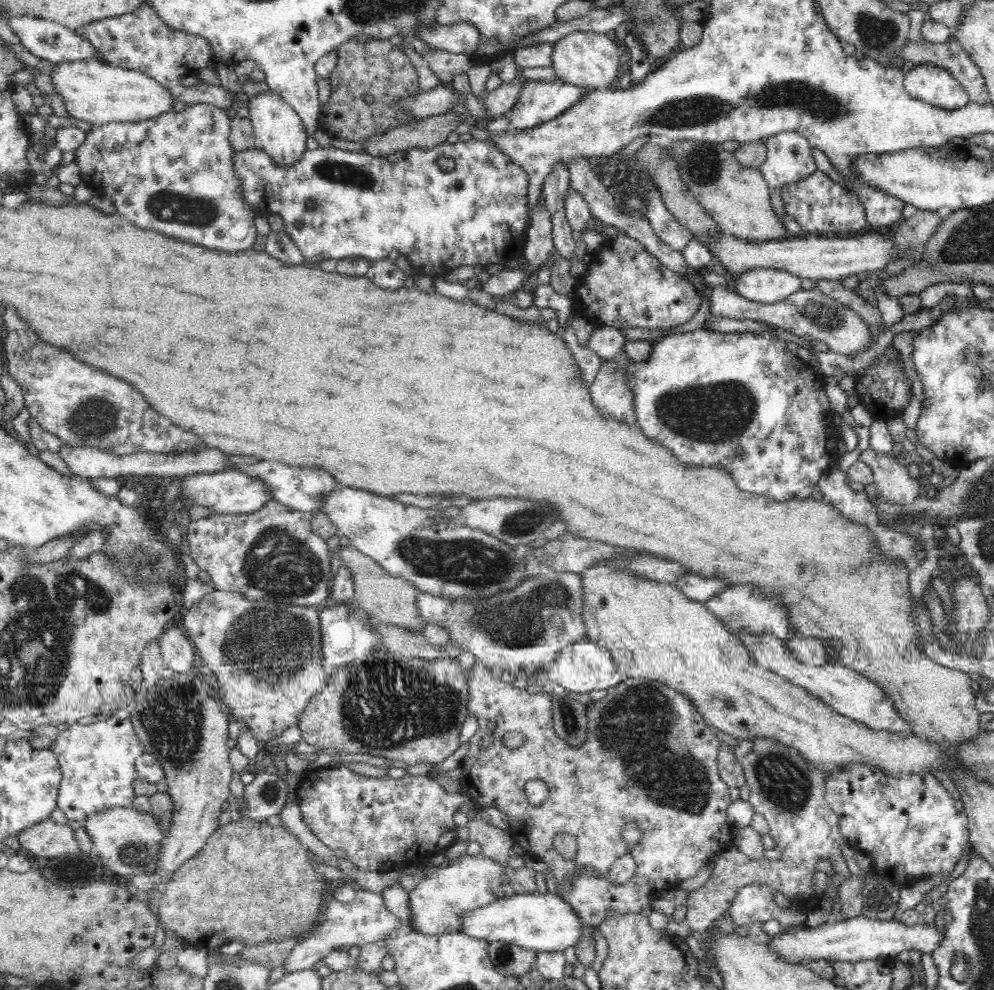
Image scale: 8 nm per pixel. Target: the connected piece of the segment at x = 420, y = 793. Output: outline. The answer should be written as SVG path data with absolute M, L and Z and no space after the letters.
M345 764L338 768L326 766L312 770L309 769L305 772L305 776L299 782L297 788L297 801L300 806L303 821L310 827L312 833L330 849L338 850L338 848L340 848L340 850L346 851L347 861L342 862L342 867L346 862L350 862L356 865L356 867L360 867L362 870L370 871L397 870L402 872L403 869L410 865L416 865L419 868L428 866L427 860L431 856L438 852L443 852L443 850L446 850L456 842L458 827L456 823L454 823L454 814L456 814L456 810L460 808L462 801L468 798L469 796L465 792L465 789L461 789L460 792L446 792L438 782L434 781L434 779L430 779L428 776L406 774L402 778L392 778L390 776L372 778L354 773L354 771L345 767Z

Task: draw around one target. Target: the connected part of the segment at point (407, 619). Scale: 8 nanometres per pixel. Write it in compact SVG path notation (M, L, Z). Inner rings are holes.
M350 544L342 550L340 550L339 558L342 561L342 564L348 565L352 571L354 571L354 584L356 588L354 590L353 602L356 605L363 608L367 611L367 614L372 618L376 617L380 622L385 624L392 624L411 632L412 634L423 634L426 624L429 624L428 620L420 613L418 604L417 604L417 592L419 591L411 582L404 580L403 578L398 578L392 576L382 565L378 564L373 558L370 558L368 555L363 552L358 551L356 548L350 546Z

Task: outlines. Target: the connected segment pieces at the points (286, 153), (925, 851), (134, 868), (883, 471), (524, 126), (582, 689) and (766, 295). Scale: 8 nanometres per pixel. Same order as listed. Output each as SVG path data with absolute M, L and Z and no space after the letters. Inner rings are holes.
M271 89L250 97L247 105L249 120L252 122L258 147L270 157L273 165L277 168L290 168L296 162L300 162L306 153L306 142L310 136L300 119L300 115L279 96L271 92Z
M850 766L844 772L834 772L825 779L826 801L840 817L840 829L848 844L871 858L872 869L878 875L903 886L913 885L928 876L946 876L954 869L969 840L969 820L962 800L955 799L932 774L896 778L885 776L867 766Z
M132 806L104 807L88 815L83 824L93 846L98 850L104 868L108 867L118 874L121 881L128 883L134 875L153 873L164 834L160 832L158 821L151 812L143 813Z
M870 448L864 450L859 458L874 470L878 495L886 503L906 507L921 496L921 484L909 476L906 460L892 454L878 454Z
M528 80L525 82L522 92L516 104L504 114L494 116L486 128L490 134L498 132L514 132L514 130L530 130L550 120L558 118L566 110L576 106L586 94L593 89L590 87L579 87L566 81L556 80Z
M580 640L560 650L558 656L551 662L547 669L548 679L562 686L568 694L574 692L584 694L594 690L608 690L623 681L619 670L616 668L611 654L601 644Z
M754 268L736 280L735 290L750 301L772 304L802 290L802 278L783 268Z

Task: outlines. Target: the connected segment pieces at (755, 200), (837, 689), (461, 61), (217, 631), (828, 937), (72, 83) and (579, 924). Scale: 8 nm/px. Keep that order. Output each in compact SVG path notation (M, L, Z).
M680 140L670 144L667 154L679 172L689 192L720 225L722 232L748 242L776 241L789 234L784 224L779 224L769 208L769 186L756 167L744 166L722 143Z
M738 634L742 642L748 647L752 657L756 659L758 665L776 674L784 675L784 678L790 679L794 683L804 687L812 694L818 695L824 700L826 705L832 707L836 712L845 717L864 722L868 727L880 730L890 730L901 733L912 733L914 725L900 717L898 709L890 700L884 689L880 688L875 682L866 678L854 670L850 670L838 663L826 663L820 665L807 665L798 662L783 645L782 639L774 636L755 636L755 634Z
M439 49L428 50L426 54L422 54L422 58L441 84L450 84L458 74L467 74L475 67L471 64L468 55L454 54Z
M213 589L209 593L202 596L202 599L194 604L183 619L182 624L186 628L186 634L190 640L195 644L197 653L202 657L203 664L212 669L216 674L218 686L218 699L222 706L230 714L234 714L234 718L244 720L246 728L252 731L252 734L261 743L272 740L280 736L287 728L298 726L300 722L300 714L304 713L306 706L310 704L312 698L316 694L320 694L326 686L328 686L328 678L331 671L324 666L324 641L322 641L322 625L320 625L320 616L317 607L314 606L292 606L264 600L252 600L245 598L243 594L232 590L216 590Z
M862 914L857 917L844 918L843 921L834 919L817 927L801 926L788 932L776 934L770 938L769 944L773 951L785 956L789 962L807 963L810 960L829 961L879 961L881 957L895 959L900 952L921 952L922 955L932 955L946 941L946 931L938 930L935 923L926 924L920 920L912 926L892 919L868 918Z
M97 58L89 61L58 63L49 74L56 94L62 97L70 116L102 126L108 122L141 122L159 118L174 108L176 97L152 75L140 70L110 66Z
M547 891L545 894L514 894L502 900L496 900L490 906L472 910L464 914L462 930L487 942L504 941L514 943L536 952L562 952L566 948L575 947L584 936L584 924L578 911L563 899L557 892Z

